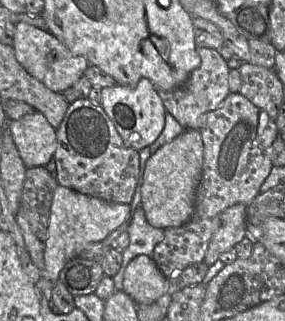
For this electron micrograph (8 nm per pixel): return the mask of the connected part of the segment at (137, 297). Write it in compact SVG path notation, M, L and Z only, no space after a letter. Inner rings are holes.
M138 255L126 266L122 291L137 305L158 300L168 288L168 278L147 255Z

